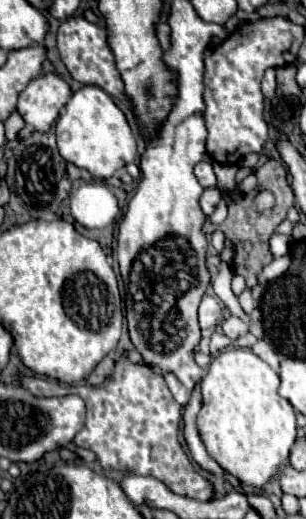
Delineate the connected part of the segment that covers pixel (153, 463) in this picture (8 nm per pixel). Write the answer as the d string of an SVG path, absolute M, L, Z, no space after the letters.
M122 357L116 363L112 377L98 385L60 385L40 377L24 377L20 383L36 397L58 397L58 395L80 395L88 407L88 425L79 431L73 442L78 447L90 449L98 455L100 465L110 471L132 471L136 475L150 475L162 481L172 493L208 501L212 499L212 485L194 471L188 455L178 443L178 425L182 407L174 401L166 381L156 375L144 363L130 363Z

